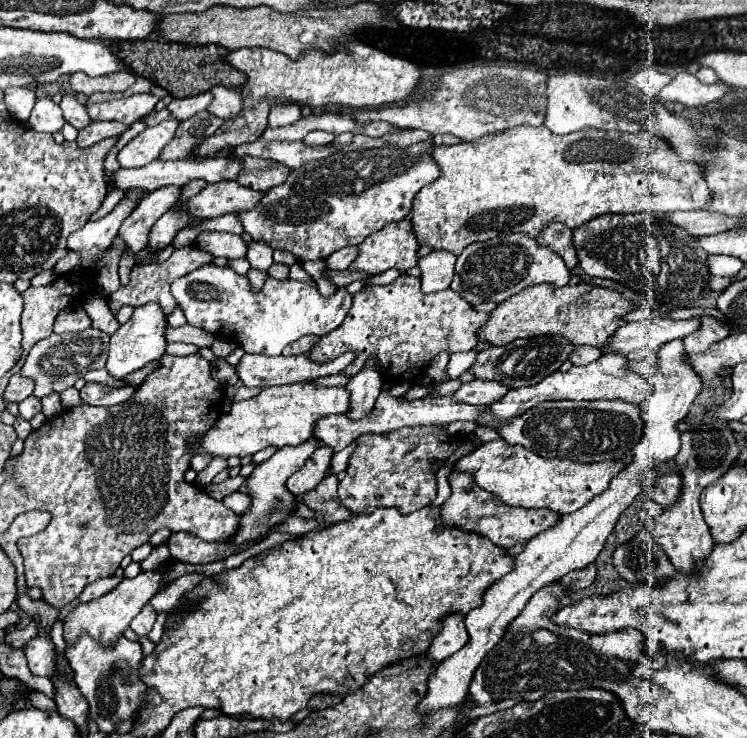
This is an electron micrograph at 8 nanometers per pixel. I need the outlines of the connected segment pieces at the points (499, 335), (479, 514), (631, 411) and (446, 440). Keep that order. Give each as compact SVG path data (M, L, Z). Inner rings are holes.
M592 283L578 285L530 285L518 295L500 303L492 313L488 323L480 329L480 339L490 345L508 345L518 337L538 337L538 335L562 335L574 345L602 347L610 335L624 325L624 315L638 309L638 303L624 299L620 291L606 289Z
M452 473L450 485L452 485L452 495L442 505L442 525L452 527L452 523L456 523L456 527L464 527L466 531L480 533L488 537L492 543L506 547L506 549L514 547L516 543L536 537L540 531L552 527L560 517L548 509L518 509L518 507L504 505L500 499L496 499L496 495L480 489L468 473Z
M544 401L524 415L498 427L500 435L510 445L522 445L544 457L572 459L580 463L616 461L622 459L644 435L640 405L626 401Z
M404 427L382 435L362 435L356 439L356 443L358 447L354 453L360 455L350 457L346 477L340 481L337 491L340 503L357 514L370 514L376 507L398 507L404 513L412 513L420 507L426 507L428 501L434 501L436 497L436 473L430 471L430 463L434 459L448 459L458 449L460 439L448 435L442 427Z

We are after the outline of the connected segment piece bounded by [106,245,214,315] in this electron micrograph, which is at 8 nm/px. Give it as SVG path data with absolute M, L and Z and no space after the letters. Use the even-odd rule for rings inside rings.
M186 245L186 247L182 247L182 249L176 249L176 251L172 253L172 257L170 257L168 261L164 261L164 263L150 263L150 265L138 263L138 265L134 265L134 267L132 267L132 273L130 273L128 285L122 285L118 291L114 291L114 293L110 293L110 295L106 297L112 315L116 315L122 305L140 307L140 305L150 303L150 301L158 303L158 305L162 307L164 315L170 315L170 313L178 307L178 303L176 303L174 297L170 295L170 283L172 283L174 279L178 279L178 277L188 275L190 271L194 271L194 269L198 269L198 267L204 267L204 265L212 263L212 259L214 259L214 255L210 255L208 251L202 251L202 249L198 249L196 245Z

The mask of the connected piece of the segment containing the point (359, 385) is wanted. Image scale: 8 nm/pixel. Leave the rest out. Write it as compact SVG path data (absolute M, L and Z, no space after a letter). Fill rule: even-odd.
M370 359L368 365L346 385L346 391L350 393L350 409L346 413L348 419L366 417L372 411L374 401L382 391L382 375L376 373L376 369L372 369L374 363L376 361Z

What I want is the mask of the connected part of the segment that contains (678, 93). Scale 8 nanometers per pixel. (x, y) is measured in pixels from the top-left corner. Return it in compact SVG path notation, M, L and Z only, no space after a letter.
M688 71L680 72L662 91L660 101L678 101L684 107L700 107L710 101L716 101L730 93L730 87L724 87L724 83L716 85L704 85L696 76Z

